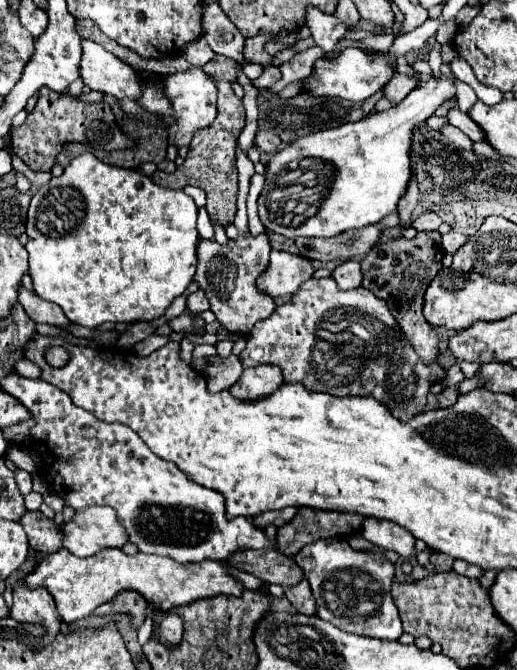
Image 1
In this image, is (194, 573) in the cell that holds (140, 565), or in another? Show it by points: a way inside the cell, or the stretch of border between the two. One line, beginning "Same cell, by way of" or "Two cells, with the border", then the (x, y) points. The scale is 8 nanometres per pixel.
Same cell, by way of (166, 565)

